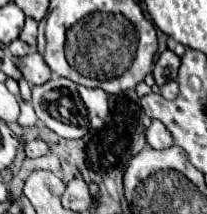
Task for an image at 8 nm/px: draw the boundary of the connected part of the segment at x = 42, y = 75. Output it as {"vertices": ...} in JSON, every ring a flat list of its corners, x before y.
{"vertices":[[31,52,25,58,19,58,17,68,21,70,23,78,29,84,45,84,51,78,51,70,47,68,47,64,43,62,43,58,37,52]]}

